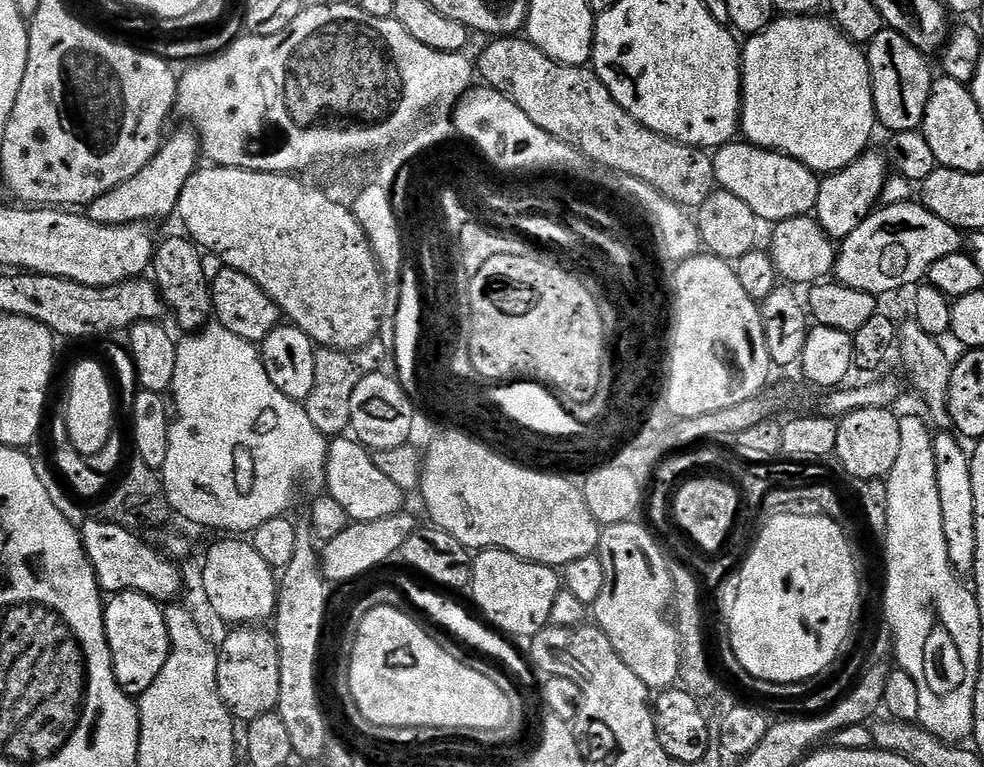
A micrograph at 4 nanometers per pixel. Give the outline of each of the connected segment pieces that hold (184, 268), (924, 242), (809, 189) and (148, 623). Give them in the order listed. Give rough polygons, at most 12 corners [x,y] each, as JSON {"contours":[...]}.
{"contours":[[[185,235],[153,251],[152,276],[184,332],[211,316],[201,249]],[[923,204],[883,205],[839,241],[835,283],[911,289],[965,247]],[[747,142],[715,149],[723,191],[775,225],[816,211],[817,173]],[[141,592],[104,605],[114,678],[139,698],[172,649],[164,608]]]}

